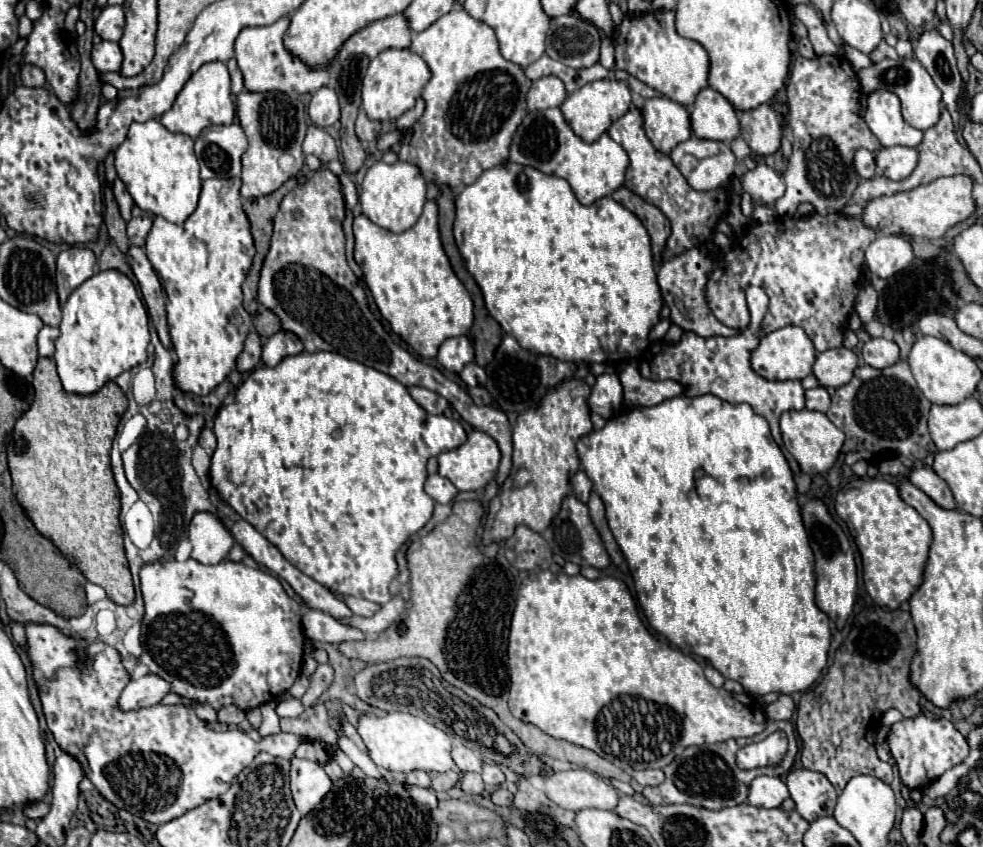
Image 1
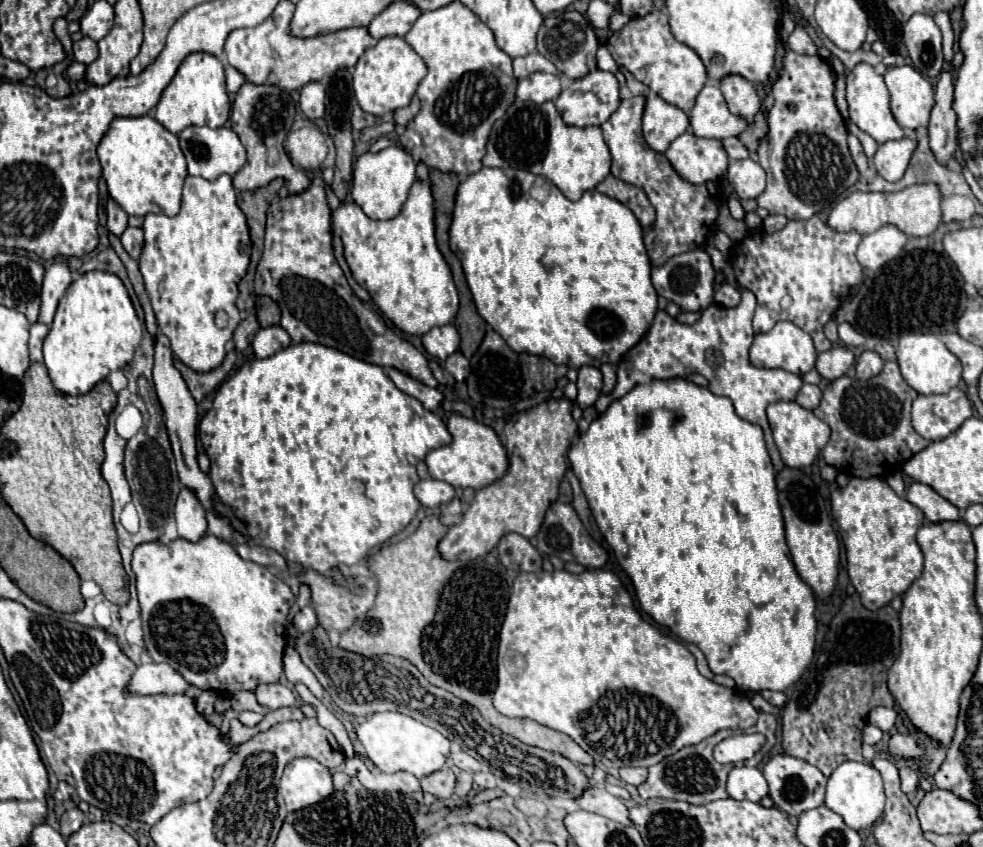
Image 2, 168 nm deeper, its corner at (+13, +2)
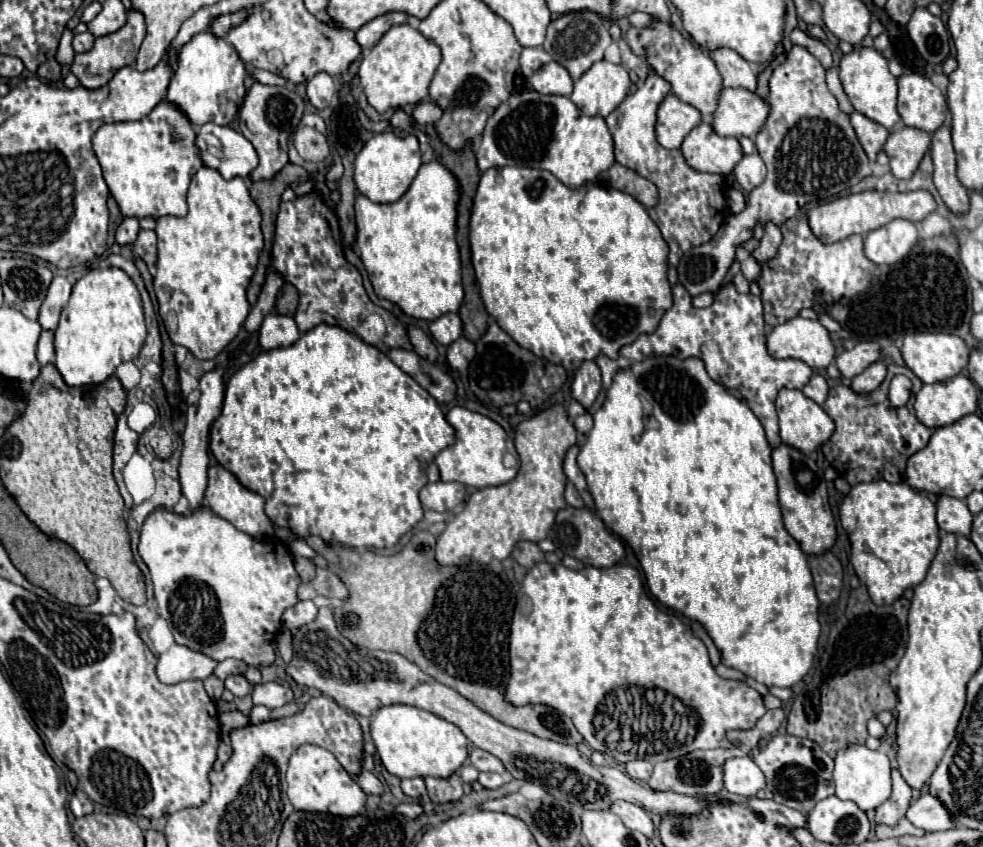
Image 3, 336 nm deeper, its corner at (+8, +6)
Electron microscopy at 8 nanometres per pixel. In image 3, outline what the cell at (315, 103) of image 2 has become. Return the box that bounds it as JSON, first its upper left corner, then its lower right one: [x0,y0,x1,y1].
[307,73,335,109]

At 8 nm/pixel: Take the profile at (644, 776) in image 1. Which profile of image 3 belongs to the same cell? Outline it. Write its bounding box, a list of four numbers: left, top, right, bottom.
[625,759,653,781]

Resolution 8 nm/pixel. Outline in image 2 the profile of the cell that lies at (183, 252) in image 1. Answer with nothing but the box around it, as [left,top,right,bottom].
[140,175,250,373]

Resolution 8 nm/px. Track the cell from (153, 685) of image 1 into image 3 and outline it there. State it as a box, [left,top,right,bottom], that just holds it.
[157,643,215,685]

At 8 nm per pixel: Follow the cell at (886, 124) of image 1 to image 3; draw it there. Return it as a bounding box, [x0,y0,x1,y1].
[839,47,901,129]

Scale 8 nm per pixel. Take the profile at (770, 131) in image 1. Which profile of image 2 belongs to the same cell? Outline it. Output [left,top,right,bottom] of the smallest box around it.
[720,75,760,125]

